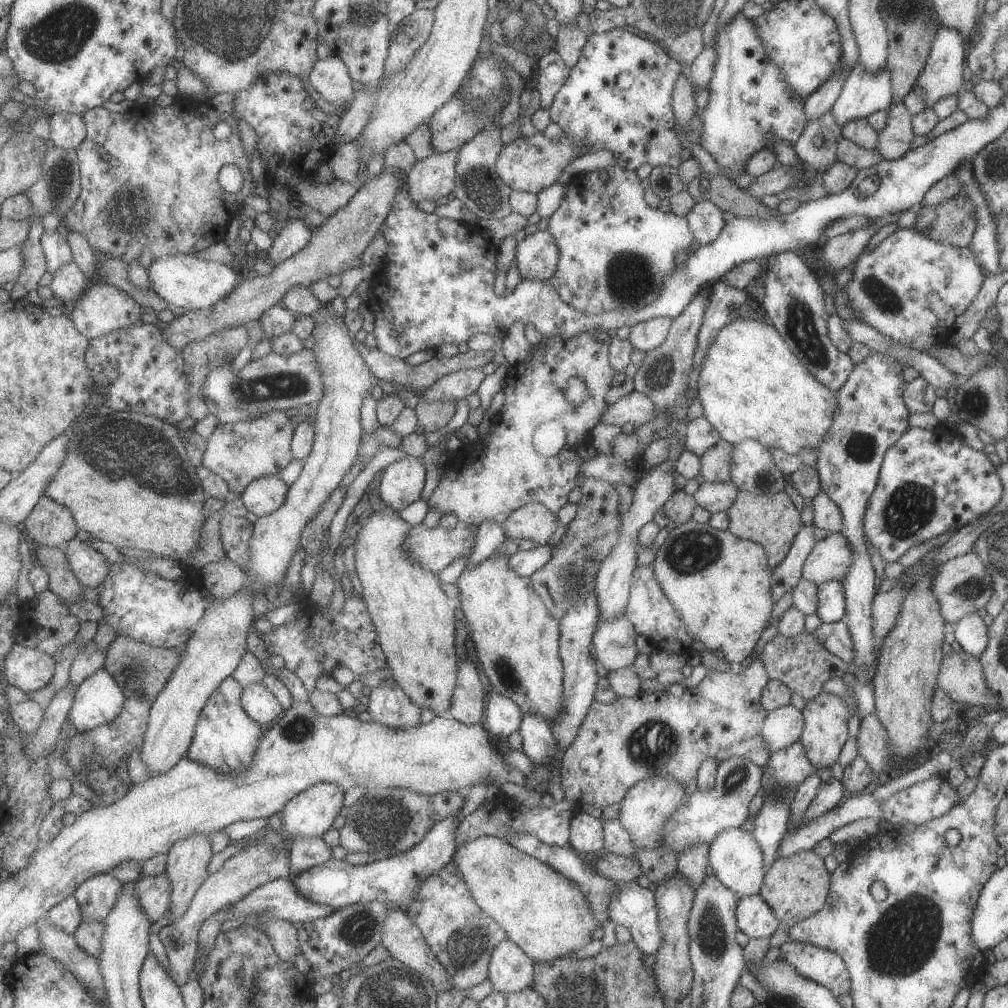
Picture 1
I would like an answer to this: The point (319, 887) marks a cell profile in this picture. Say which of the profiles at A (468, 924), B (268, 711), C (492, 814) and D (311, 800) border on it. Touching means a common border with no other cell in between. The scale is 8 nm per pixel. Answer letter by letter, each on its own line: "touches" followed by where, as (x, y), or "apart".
A: touches (424, 881)
B: apart
C: touches (456, 834)
D: apart

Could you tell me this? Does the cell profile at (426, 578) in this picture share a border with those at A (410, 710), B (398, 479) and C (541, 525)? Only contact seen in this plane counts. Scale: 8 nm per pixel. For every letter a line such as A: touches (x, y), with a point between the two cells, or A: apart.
A: touches (408, 695)
B: touches (391, 505)
C: apart

